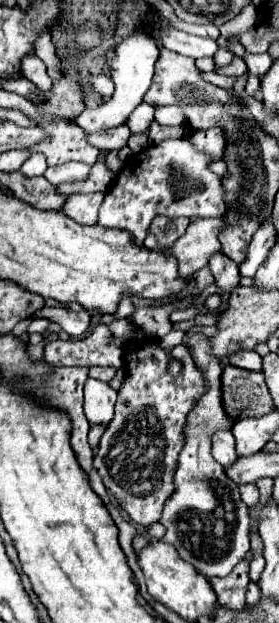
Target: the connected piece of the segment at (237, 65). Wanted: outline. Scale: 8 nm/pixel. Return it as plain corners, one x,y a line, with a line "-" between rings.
234,58
228,66
224,68
218,68
216,66
216,72
218,74
226,74
226,76
242,76
246,72
246,62
242,58

